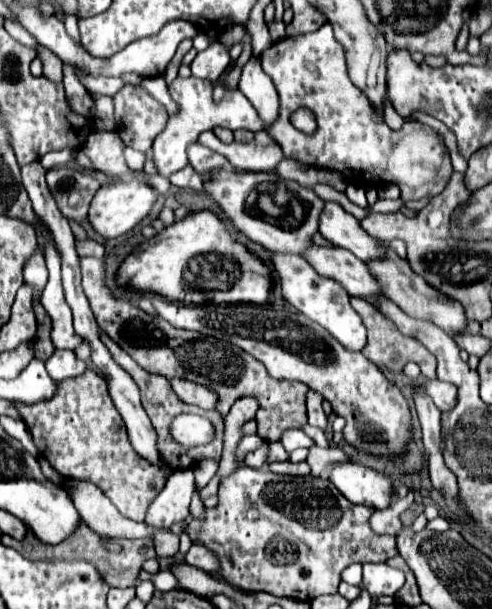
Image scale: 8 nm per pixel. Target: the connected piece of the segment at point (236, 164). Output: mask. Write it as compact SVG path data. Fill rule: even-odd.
M266 129L254 133L254 139L248 143L222 143L212 131L206 131L198 141L212 151L228 159L234 169L242 171L274 171L276 165L284 159L280 145L270 137Z

